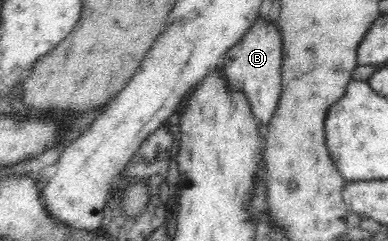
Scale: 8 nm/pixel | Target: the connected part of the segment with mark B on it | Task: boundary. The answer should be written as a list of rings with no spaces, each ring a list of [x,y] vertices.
[[[257,18],[253,26],[222,57],[217,69],[230,90],[242,92],[250,104],[258,127],[266,127],[274,117],[281,98],[282,36],[276,23]]]

